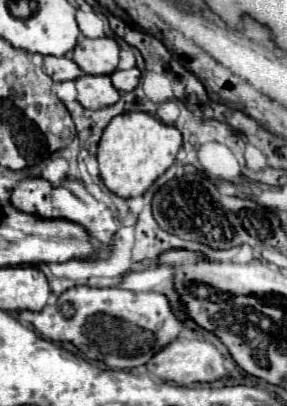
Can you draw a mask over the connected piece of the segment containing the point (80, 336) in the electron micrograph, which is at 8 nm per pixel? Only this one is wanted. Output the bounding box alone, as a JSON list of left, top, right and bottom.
[21,287,183,369]

